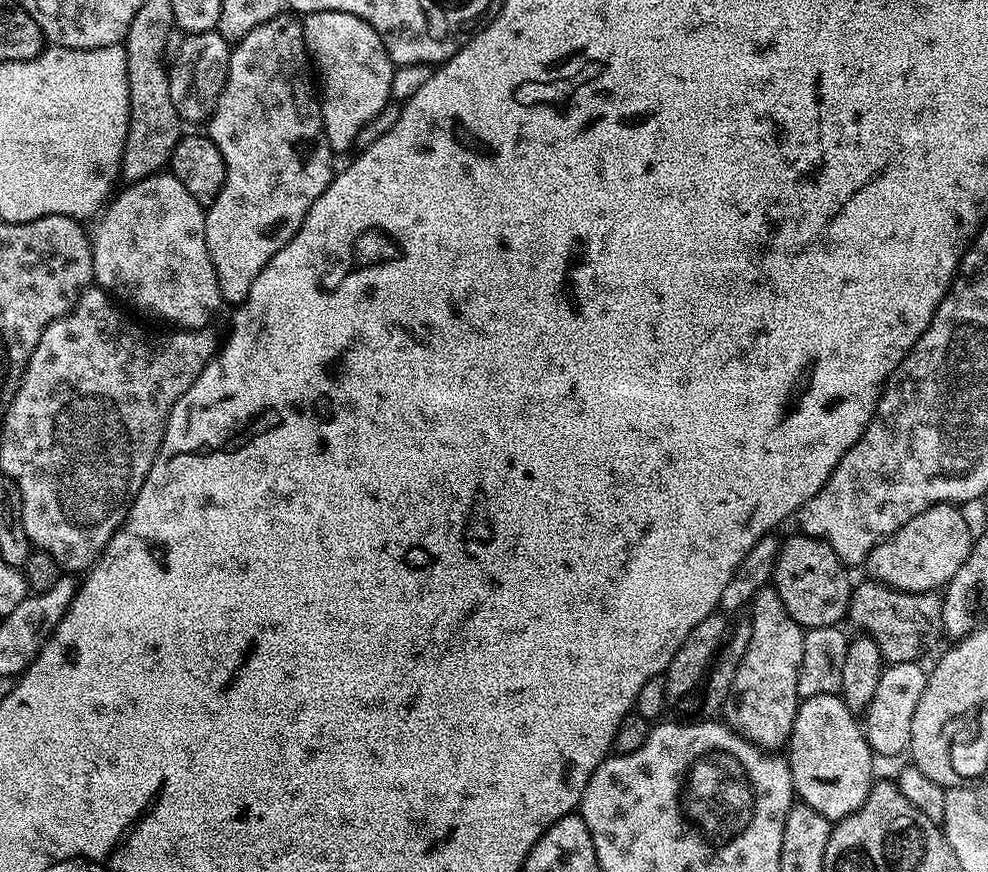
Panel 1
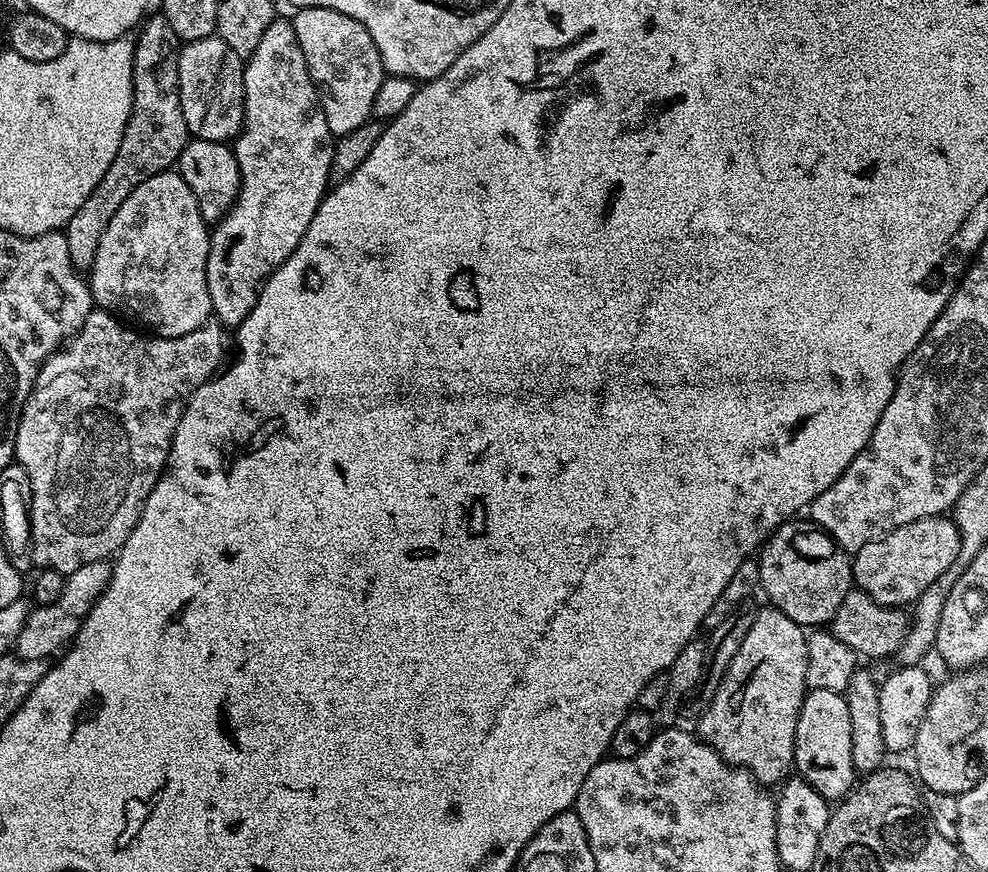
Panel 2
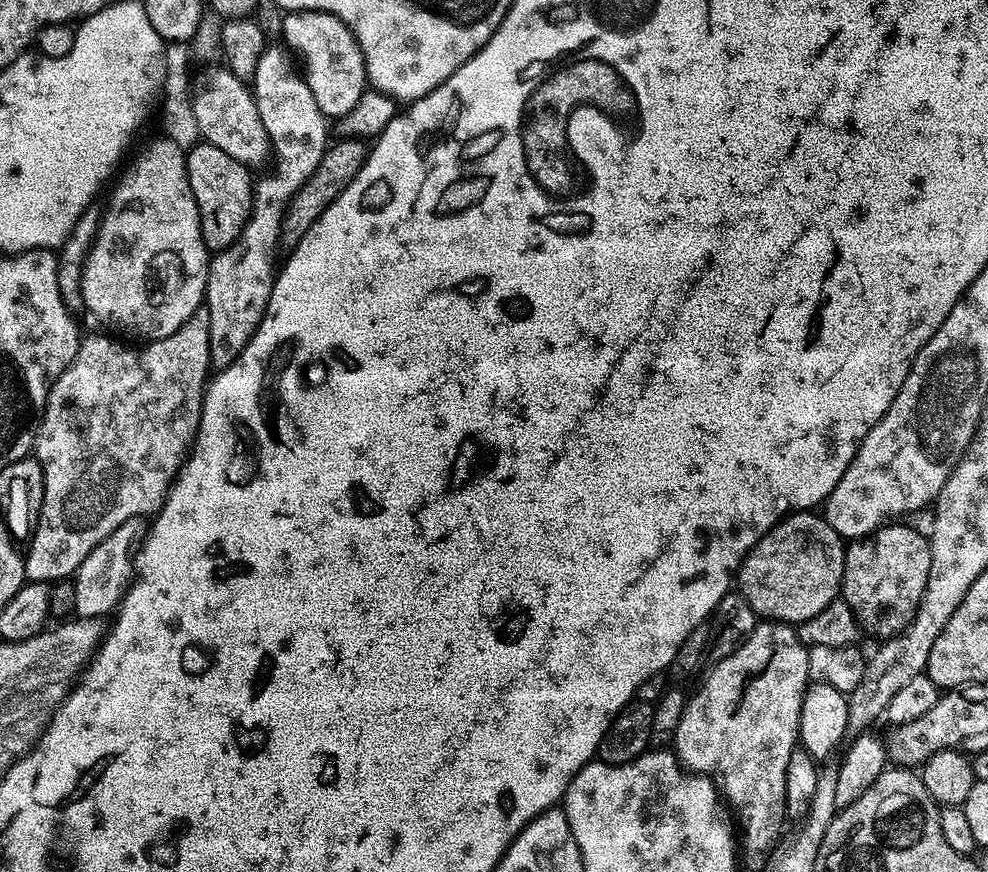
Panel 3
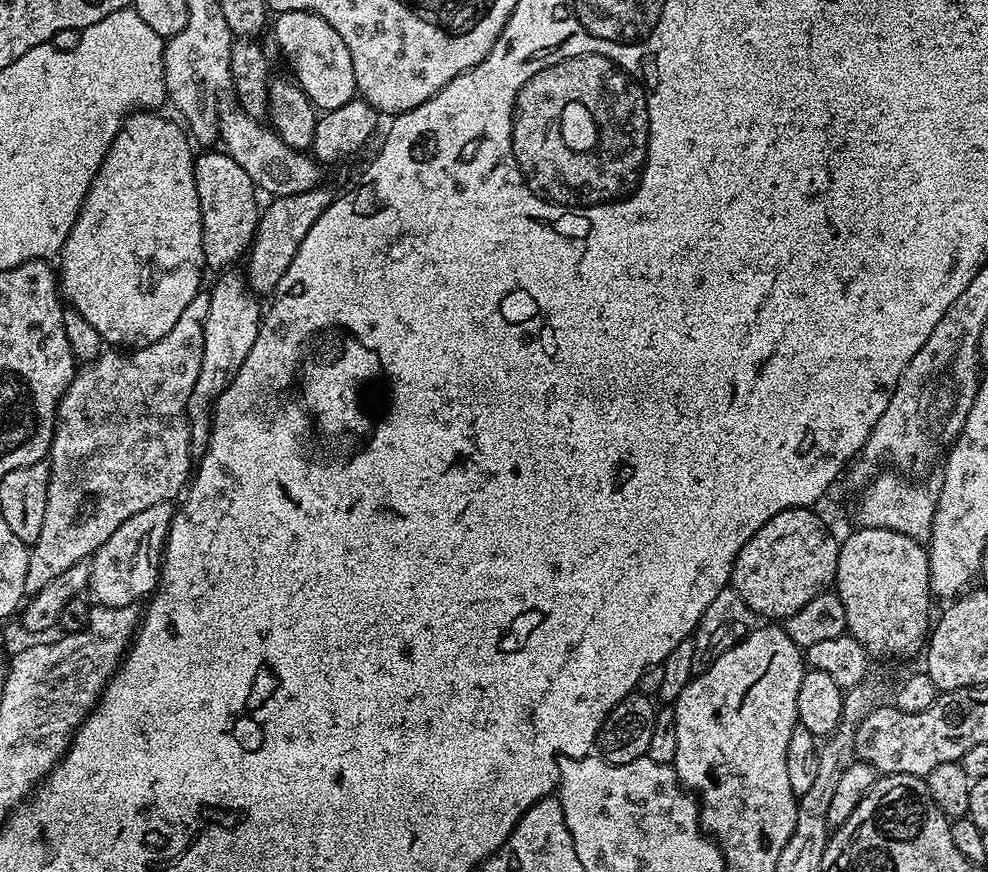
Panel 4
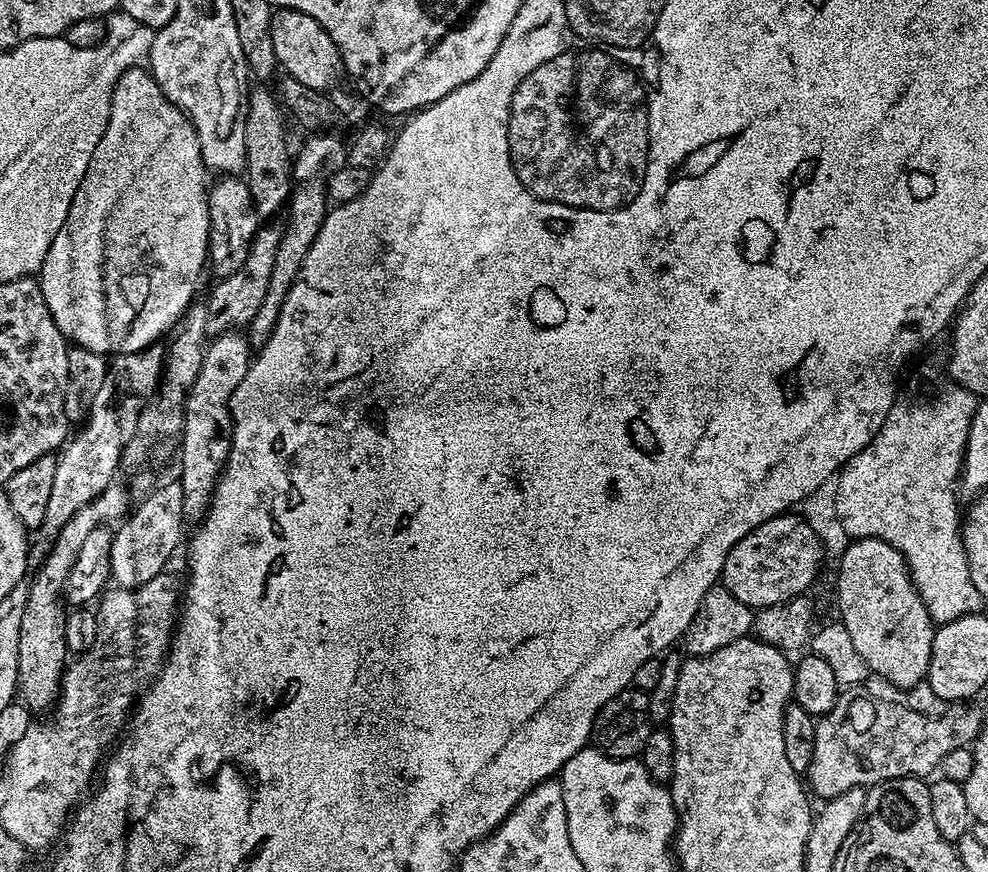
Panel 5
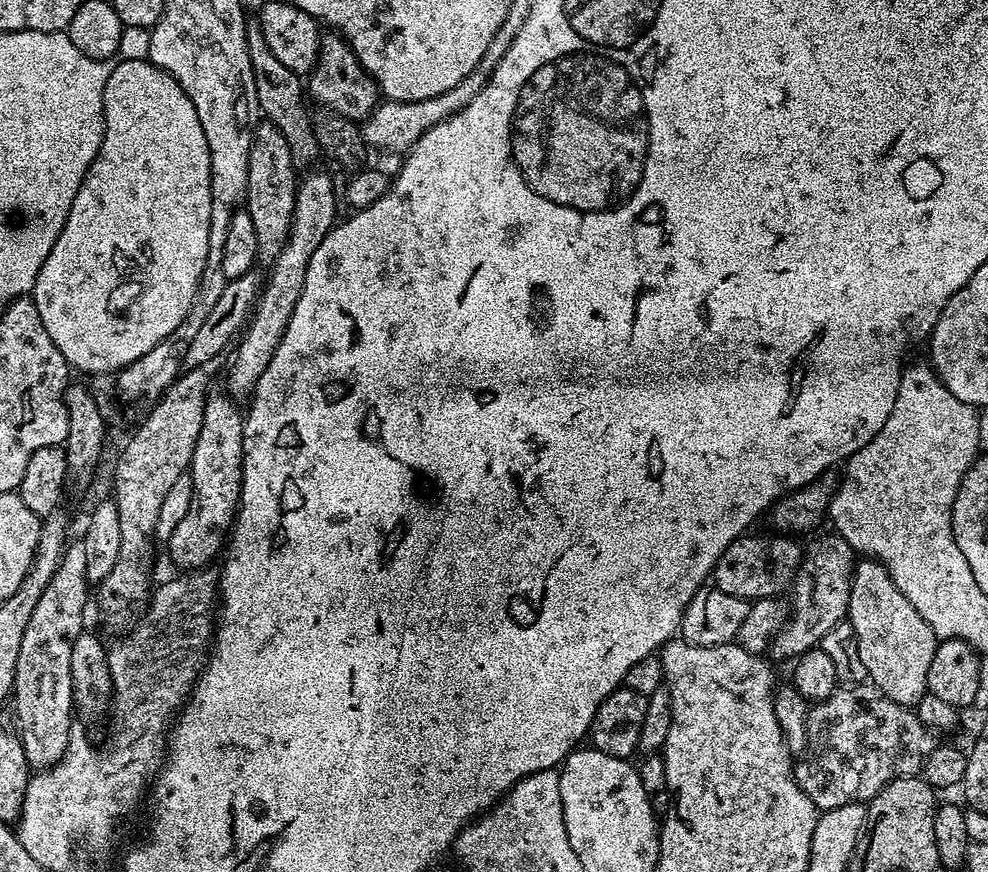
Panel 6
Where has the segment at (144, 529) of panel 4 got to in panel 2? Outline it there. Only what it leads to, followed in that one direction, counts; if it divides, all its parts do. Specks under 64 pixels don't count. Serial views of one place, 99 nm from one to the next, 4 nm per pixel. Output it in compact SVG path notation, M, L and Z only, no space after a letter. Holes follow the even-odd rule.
M105 560L87 563L86 566L67 573L62 598L58 598L58 602L53 604L36 606L29 611L26 626L22 626L22 634L18 634L16 639L15 655L21 660L38 661L43 661L44 656L55 657L76 635L80 624L88 616L89 610L96 604L97 598L103 594L111 579L111 563Z

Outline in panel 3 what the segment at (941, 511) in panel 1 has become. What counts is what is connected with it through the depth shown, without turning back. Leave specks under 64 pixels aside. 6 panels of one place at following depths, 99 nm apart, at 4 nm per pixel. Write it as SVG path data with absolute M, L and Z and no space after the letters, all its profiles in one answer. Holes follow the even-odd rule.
M889 522L882 528L877 528L870 536L865 536L861 539L851 541L844 550L844 586L842 589L842 598L853 611L859 616L865 625L868 624L874 628L880 638L887 638L895 636L897 632L901 632L909 622L914 618L914 614L918 610L918 602L922 598L922 590L926 590L926 574L930 574L930 554L932 553L932 546L927 535L924 536L916 528L907 528L907 523L904 522Z

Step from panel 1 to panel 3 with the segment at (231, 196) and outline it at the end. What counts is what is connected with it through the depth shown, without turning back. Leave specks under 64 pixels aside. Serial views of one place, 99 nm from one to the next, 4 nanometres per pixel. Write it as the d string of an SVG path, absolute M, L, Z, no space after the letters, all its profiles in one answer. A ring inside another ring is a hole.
M265 47L262 58L258 58L258 70L250 81L250 91L256 98L256 115L260 117L262 126L266 130L271 151L273 153L276 151L280 157L276 160L276 169L269 176L264 176L261 180L259 177L255 181L252 189L252 212L248 215L244 229L230 247L211 257L208 266L206 307L210 314L210 356L212 368L216 370L228 368L240 357L242 350L256 333L256 327L264 319L264 311L270 302L272 283L276 281L278 271L276 247L281 247L282 244L288 204L295 199L296 192L303 187L310 174L318 170L318 162L322 162L324 151L328 149L330 143L329 121L318 106L318 102L314 102L314 94L298 71L297 61L283 47L280 48Z

